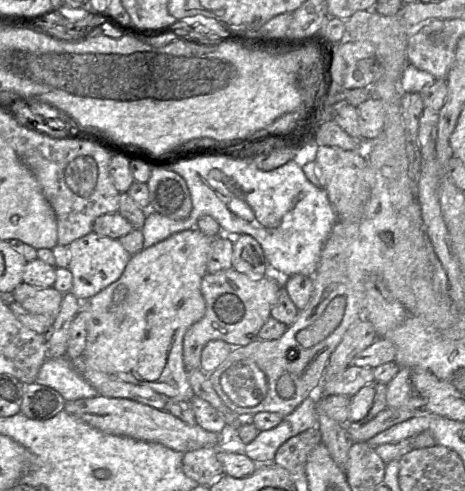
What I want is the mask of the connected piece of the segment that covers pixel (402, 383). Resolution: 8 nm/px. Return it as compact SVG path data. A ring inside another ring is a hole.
M399 368L396 375L387 384L387 407L424 409L425 399L413 385L407 368Z

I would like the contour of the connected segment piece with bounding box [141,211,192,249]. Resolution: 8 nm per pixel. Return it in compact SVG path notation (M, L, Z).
M149 211L141 229L144 249L167 239L175 233L192 229L192 225L183 224L186 221L188 220L174 220L158 212Z

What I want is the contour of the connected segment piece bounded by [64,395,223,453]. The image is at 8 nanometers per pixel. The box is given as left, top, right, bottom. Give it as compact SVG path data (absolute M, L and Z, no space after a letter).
M97 395L65 401L64 410L104 433L156 442L182 453L206 447L219 447L223 440L222 434L206 431L197 424L189 425L166 410L128 399Z

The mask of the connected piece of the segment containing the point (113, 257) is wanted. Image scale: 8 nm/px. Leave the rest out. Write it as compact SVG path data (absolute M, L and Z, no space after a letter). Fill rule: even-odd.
M94 232L74 240L67 247L70 254L68 269L72 274L73 293L80 301L86 301L117 281L127 266L131 255L118 240Z

